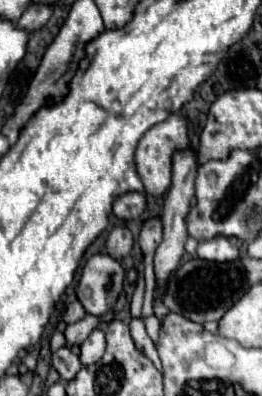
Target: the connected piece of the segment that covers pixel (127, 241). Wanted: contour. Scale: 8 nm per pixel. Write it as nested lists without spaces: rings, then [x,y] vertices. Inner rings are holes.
[[[122,224],[122,226],[114,226],[112,232],[108,234],[106,240],[106,252],[110,256],[114,256],[116,260],[122,260],[130,250],[132,250],[132,232]]]

